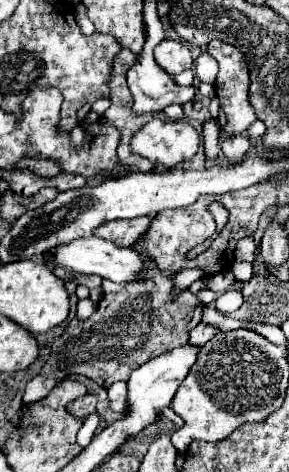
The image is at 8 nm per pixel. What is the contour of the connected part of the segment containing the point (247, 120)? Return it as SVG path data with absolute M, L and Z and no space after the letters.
M210 42L208 44L208 54L212 58L216 58L218 62L218 76L216 76L216 82L214 82L214 90L216 90L216 96L220 98L220 118L218 118L218 124L220 128L226 132L226 134L242 134L254 120L256 120L256 114L254 114L254 108L250 106L248 102L248 84L250 84L250 76L248 76L248 64L242 56L242 52L232 46L232 44L226 44L226 42Z

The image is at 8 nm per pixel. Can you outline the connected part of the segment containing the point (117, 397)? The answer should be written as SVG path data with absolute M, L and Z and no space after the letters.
M116 382L108 388L108 400L110 408L118 414L126 412L126 382Z

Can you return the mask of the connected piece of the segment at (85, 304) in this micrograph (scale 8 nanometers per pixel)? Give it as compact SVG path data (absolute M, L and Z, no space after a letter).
M80 300L80 302L78 302L78 308L76 308L76 318L88 320L94 310L96 310L96 306L94 306L92 300Z

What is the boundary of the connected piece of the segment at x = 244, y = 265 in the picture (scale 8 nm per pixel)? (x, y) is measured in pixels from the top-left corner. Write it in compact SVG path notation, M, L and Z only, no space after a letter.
M234 261L231 266L236 281L248 282L252 278L252 264L250 262Z

